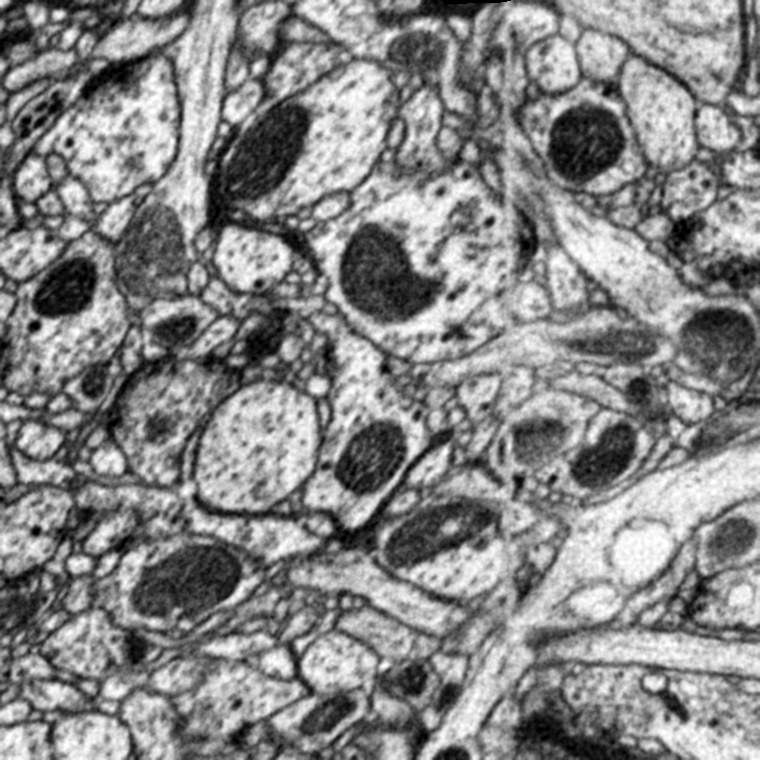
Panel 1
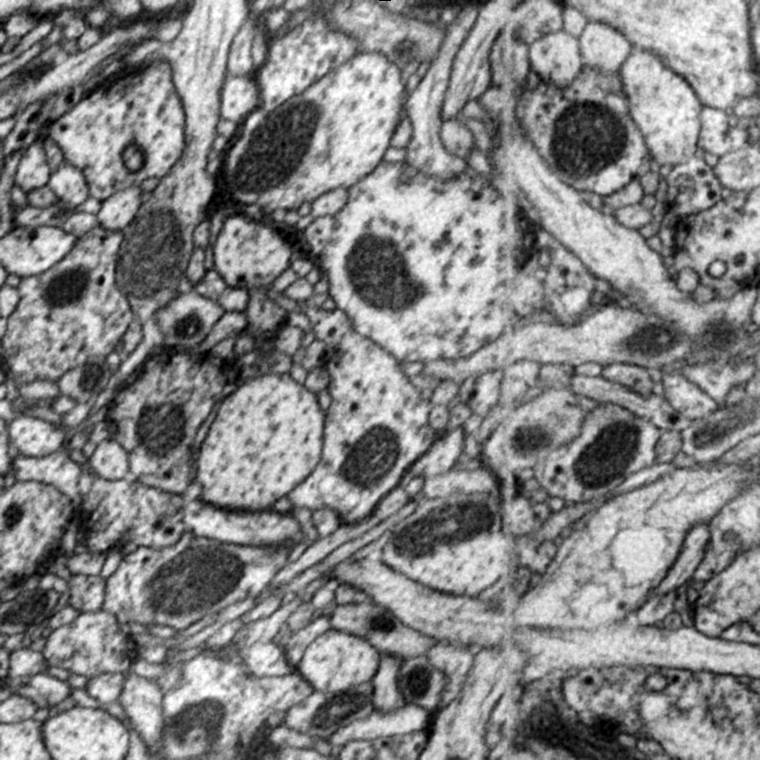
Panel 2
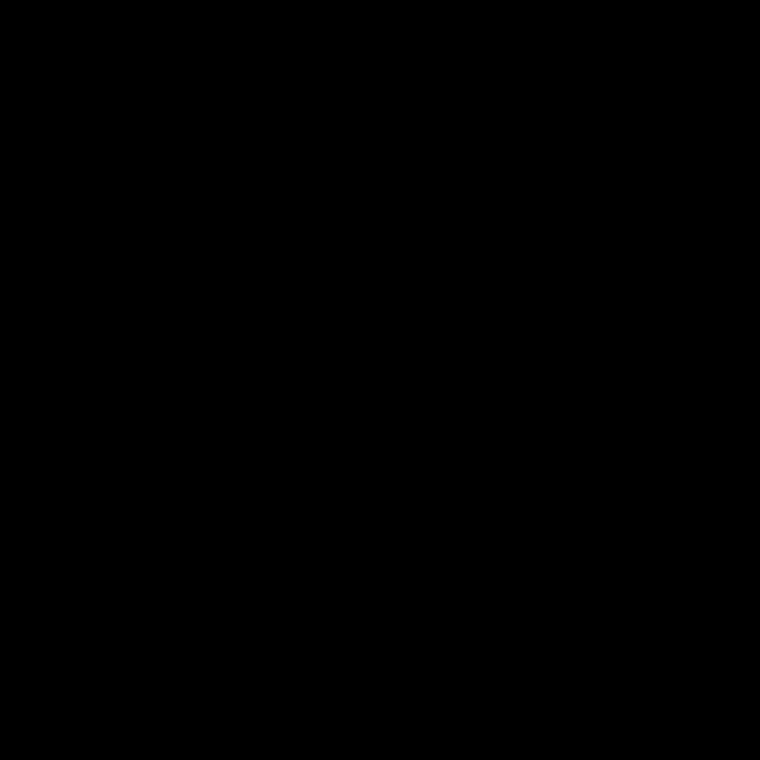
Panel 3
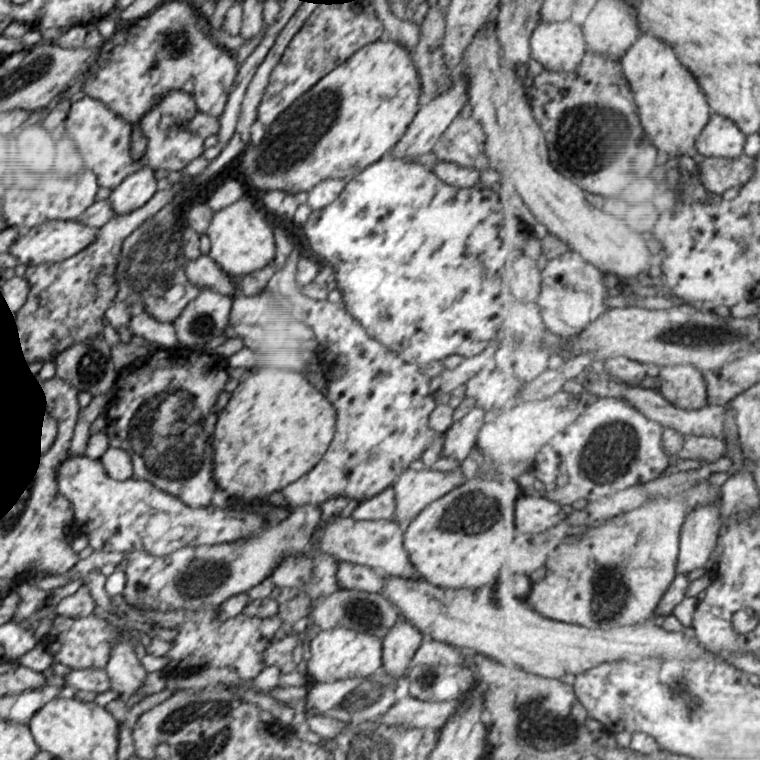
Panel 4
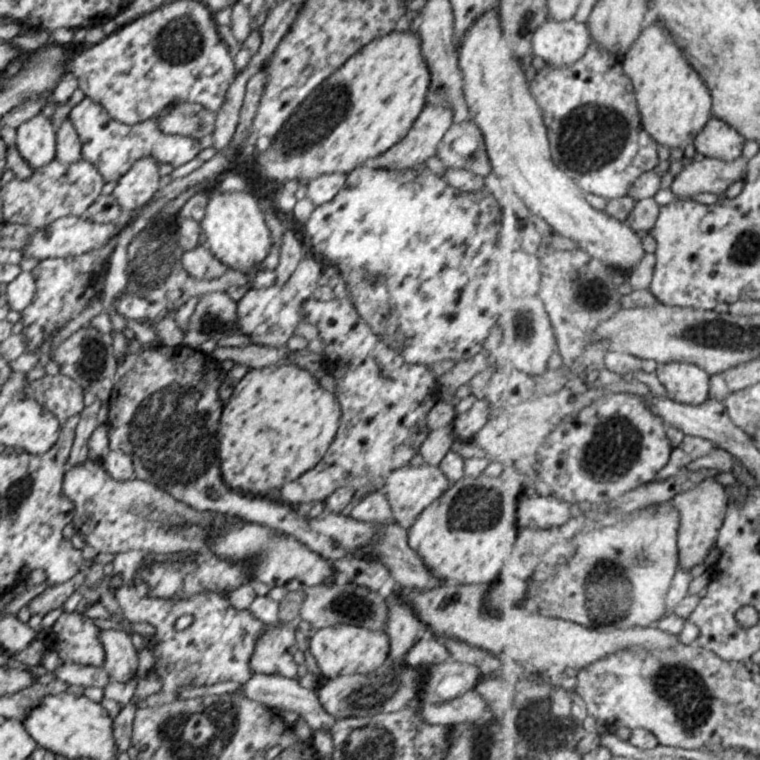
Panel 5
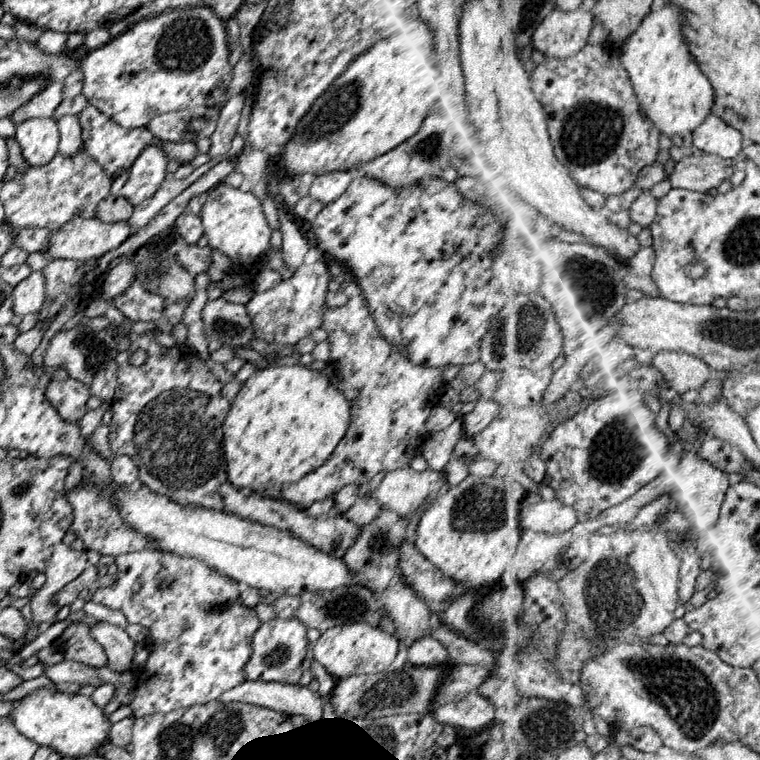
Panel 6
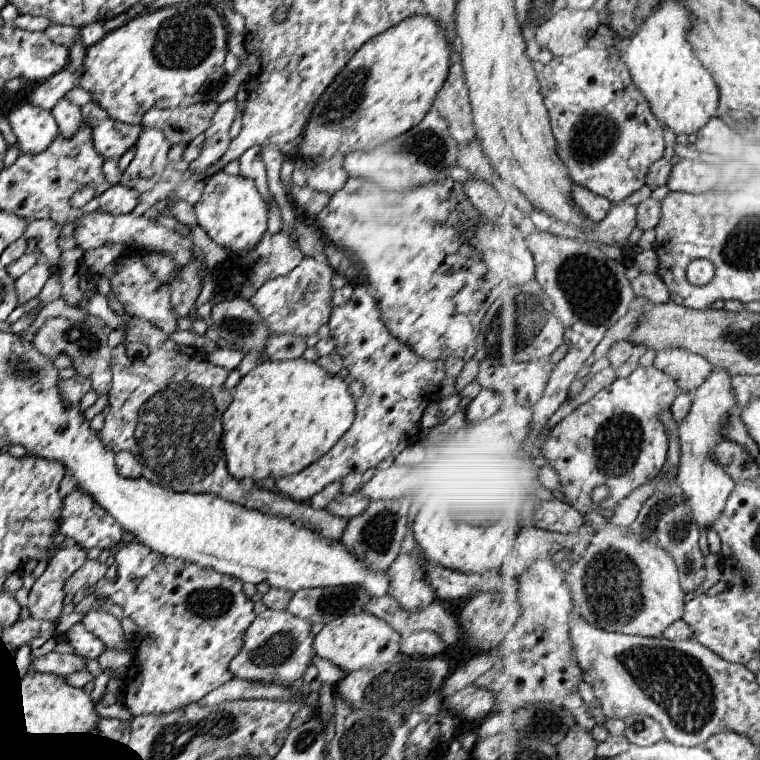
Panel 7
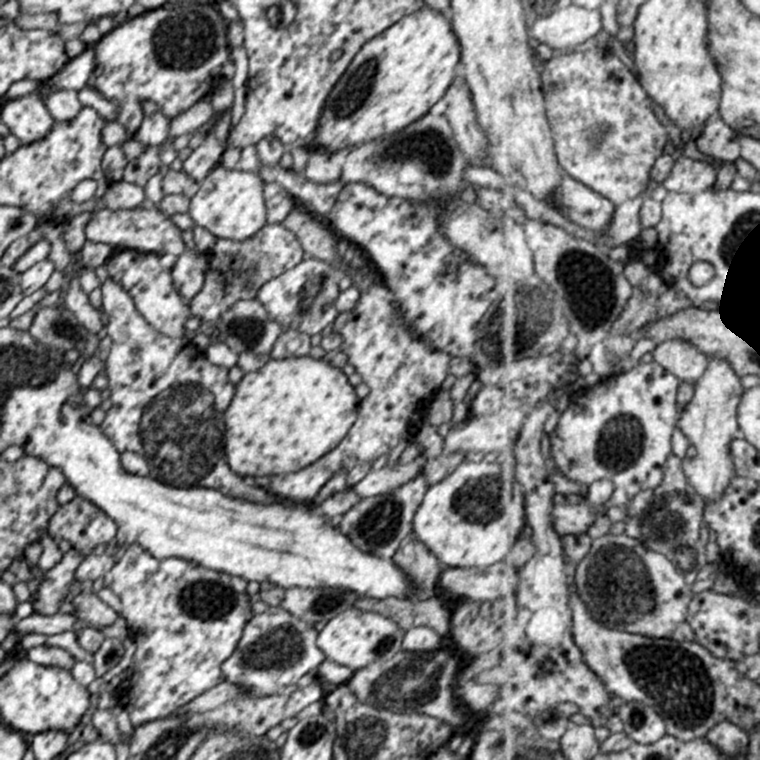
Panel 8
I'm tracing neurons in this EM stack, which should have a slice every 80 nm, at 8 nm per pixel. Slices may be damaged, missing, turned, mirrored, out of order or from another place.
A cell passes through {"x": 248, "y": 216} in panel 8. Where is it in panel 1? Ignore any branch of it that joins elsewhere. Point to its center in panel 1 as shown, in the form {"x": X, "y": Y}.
{"x": 251, "y": 263}

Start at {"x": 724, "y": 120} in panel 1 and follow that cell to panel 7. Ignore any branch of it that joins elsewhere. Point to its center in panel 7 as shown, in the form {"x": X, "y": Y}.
{"x": 718, "y": 141}

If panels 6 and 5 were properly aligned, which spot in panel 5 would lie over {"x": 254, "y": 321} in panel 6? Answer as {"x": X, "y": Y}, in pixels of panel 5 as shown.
{"x": 252, "y": 317}

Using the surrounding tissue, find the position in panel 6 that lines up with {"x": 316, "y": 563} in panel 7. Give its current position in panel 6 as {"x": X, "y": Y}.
{"x": 318, "y": 567}

